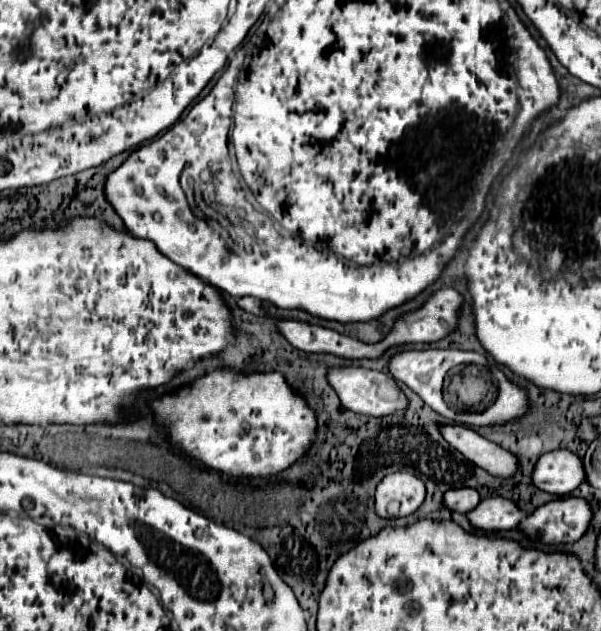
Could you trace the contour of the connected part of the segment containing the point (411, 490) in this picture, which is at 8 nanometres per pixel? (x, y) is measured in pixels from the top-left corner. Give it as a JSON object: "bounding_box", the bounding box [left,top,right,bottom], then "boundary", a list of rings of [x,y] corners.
{"bounding_box":[375,472,425,520],"boundary":[[[393,472],[381,480],[375,492],[377,514],[389,520],[413,514],[425,500],[425,484],[409,472]]]}

